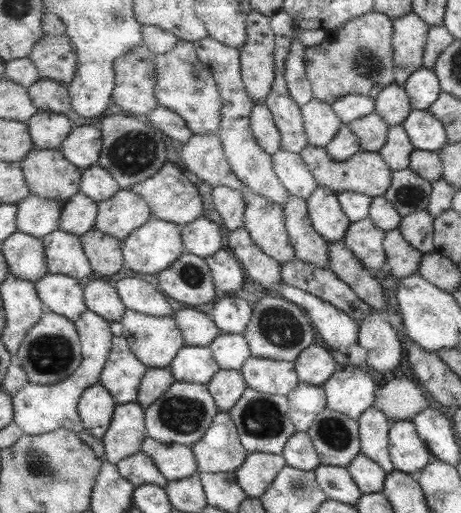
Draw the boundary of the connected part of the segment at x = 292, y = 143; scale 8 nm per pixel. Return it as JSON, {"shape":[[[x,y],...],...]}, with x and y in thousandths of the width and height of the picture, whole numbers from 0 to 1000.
{"shape":[[[599,70],[599,158],[577,203],[592,218],[597,240],[612,259],[612,288],[653,300],[668,287],[668,257],[659,246],[659,224],[651,203],[636,193],[618,154],[620,123],[633,97],[633,74]]]}

